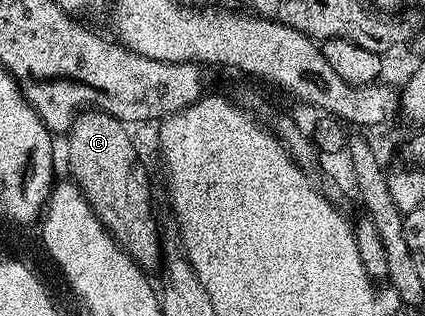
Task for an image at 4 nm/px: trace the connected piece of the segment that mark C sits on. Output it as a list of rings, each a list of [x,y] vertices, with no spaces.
[[[96,107],[82,110],[67,131],[69,169],[89,205],[122,249],[141,268],[158,268],[163,259],[163,237],[153,213],[149,173],[126,129],[126,124],[110,113]]]

